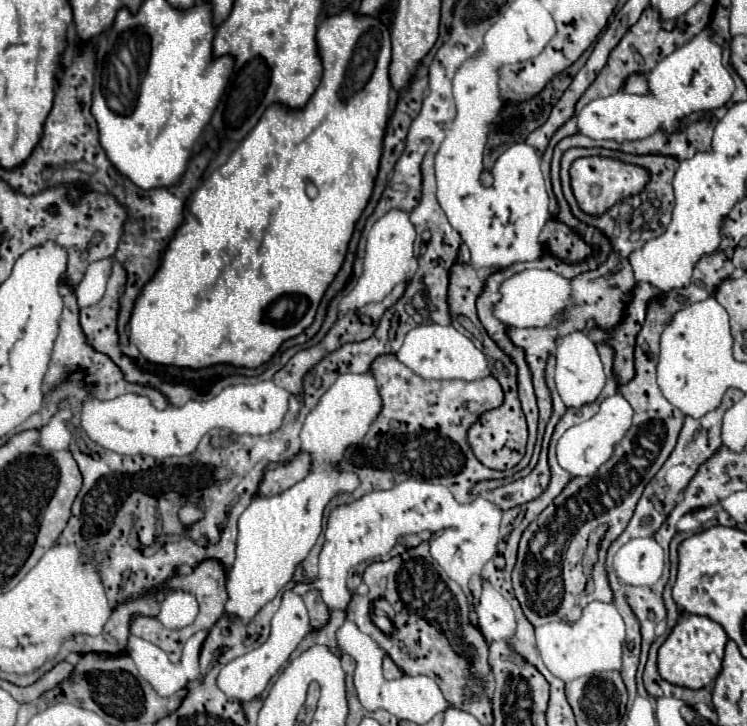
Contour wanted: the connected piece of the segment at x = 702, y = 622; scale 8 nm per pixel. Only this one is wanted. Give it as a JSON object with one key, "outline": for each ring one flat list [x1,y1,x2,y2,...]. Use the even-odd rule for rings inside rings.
{"outline":[[682,616,680,622,670,632,668,640,658,650,658,672,664,680,676,686,686,686,690,690,700,690,712,686,722,672,722,658,728,636,720,624,704,616]]}

